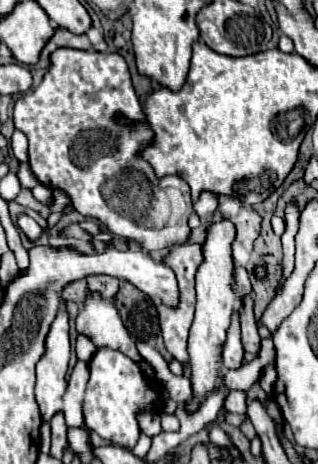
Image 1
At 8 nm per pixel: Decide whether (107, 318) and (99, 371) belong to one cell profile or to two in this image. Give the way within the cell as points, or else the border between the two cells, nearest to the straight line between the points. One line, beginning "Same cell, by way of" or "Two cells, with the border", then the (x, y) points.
Two cells, with the border (97, 349), (108, 347), (120, 350), (120, 352), (126, 354), (128, 358), (131, 358), (142, 369), (147, 379), (154, 380)

